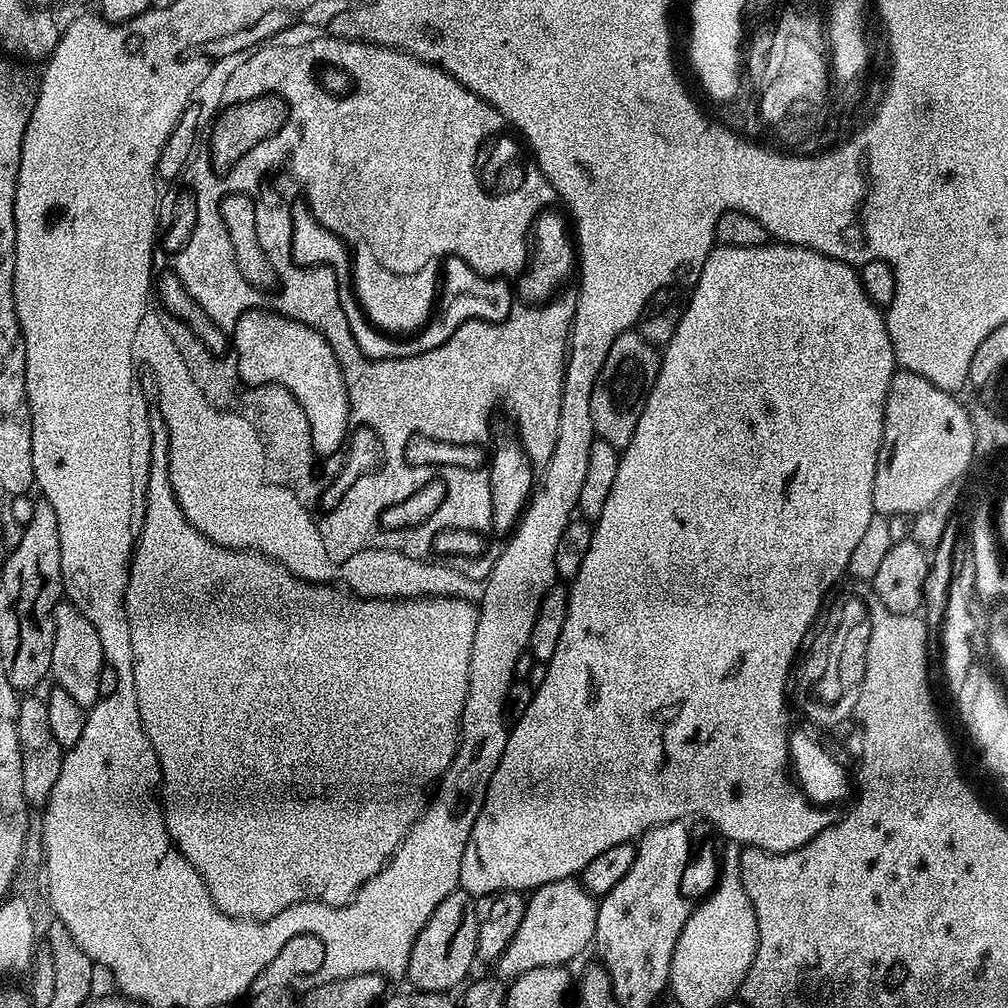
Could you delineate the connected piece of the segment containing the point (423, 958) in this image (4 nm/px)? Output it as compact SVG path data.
M463 890L452 892L442 898L442 902L438 902L434 914L430 914L426 926L422 926L414 942L414 950L410 950L406 980L412 983L409 985L413 989L422 992L451 993L451 988L459 989L469 979L468 971L472 964L477 963L477 946L476 901L470 893Z

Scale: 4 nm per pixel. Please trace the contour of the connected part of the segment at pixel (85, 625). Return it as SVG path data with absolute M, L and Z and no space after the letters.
M64 598L56 605L54 610L54 646L52 647L52 670L50 673L55 687L66 690L78 706L85 710L93 708L101 698L98 690L98 678L102 678L104 669L104 655L102 654L102 641L98 639L98 630L94 630L94 622L78 610L72 601Z

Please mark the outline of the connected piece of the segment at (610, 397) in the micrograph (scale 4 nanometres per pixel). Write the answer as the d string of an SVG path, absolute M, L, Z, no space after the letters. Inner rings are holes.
M629 330L614 338L614 346L610 346L610 354L606 354L606 362L602 362L602 370L594 382L594 394L590 394L590 418L599 439L610 442L618 450L630 446L648 391L658 378L660 357L657 345L643 340L639 331Z

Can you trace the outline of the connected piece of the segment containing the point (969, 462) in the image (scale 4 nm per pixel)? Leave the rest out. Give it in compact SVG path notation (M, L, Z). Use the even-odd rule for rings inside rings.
M897 371L892 377L890 386L888 387L888 397L886 398L886 406L884 407L884 444L880 447L880 457L878 458L878 466L874 474L874 494L872 495L872 507L881 516L893 516L894 514L902 514L907 512L915 514L921 512L926 506L930 506L943 492L949 491L953 487L952 483L967 470L973 467L974 459L971 451L974 448L975 430L972 428L972 420L968 414L968 409L964 404L960 405L956 401L957 397L951 392L943 392L938 386L934 386L930 382L926 382L924 376L919 376L913 372Z

